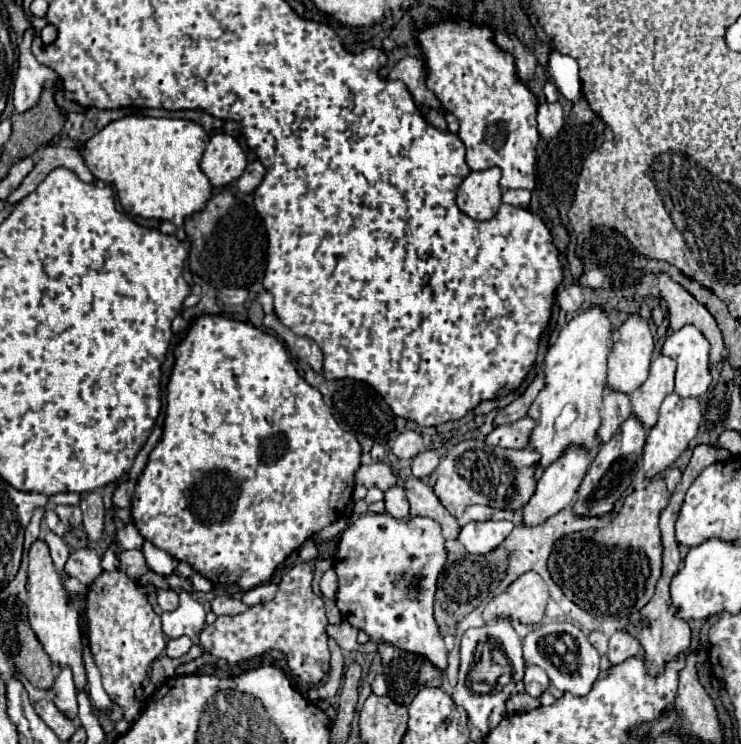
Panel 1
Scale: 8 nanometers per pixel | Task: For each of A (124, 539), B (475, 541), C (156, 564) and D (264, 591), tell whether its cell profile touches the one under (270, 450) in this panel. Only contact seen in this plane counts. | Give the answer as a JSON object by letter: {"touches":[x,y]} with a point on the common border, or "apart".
{"A":{"touches":[137,529]},"B":"apart","C":{"touches":[162,550]},"D":{"touches":[255,586]}}

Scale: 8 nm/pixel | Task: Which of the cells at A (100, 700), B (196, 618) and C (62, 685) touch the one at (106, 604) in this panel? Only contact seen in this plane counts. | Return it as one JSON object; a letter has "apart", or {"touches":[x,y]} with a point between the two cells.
{"A":{"touches":[99,672]},"B":{"touches":[161,628]},"C":"apart"}

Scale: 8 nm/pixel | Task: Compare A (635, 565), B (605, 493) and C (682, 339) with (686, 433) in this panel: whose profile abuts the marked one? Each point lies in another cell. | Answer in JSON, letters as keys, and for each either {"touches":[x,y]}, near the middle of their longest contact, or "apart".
{"A":{"touches":[654,477]},"B":{"touches":[642,451]},"C":{"touches":[686,396]}}

